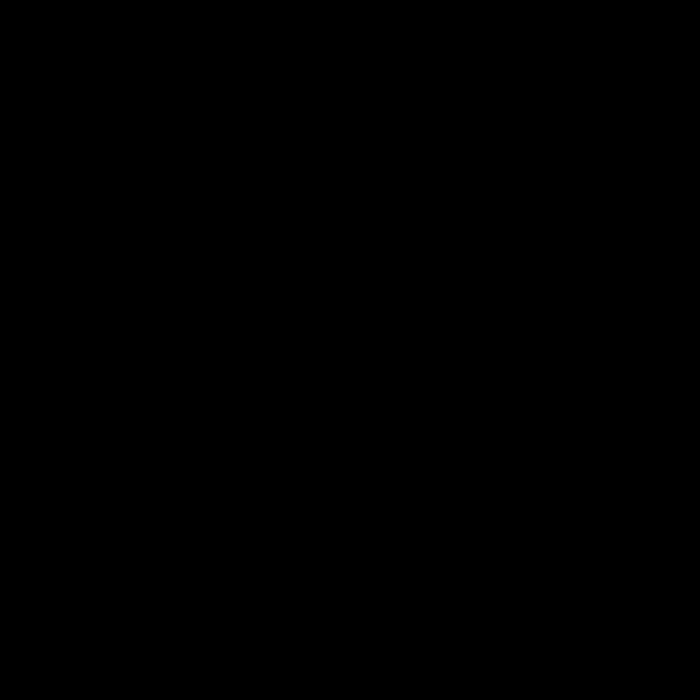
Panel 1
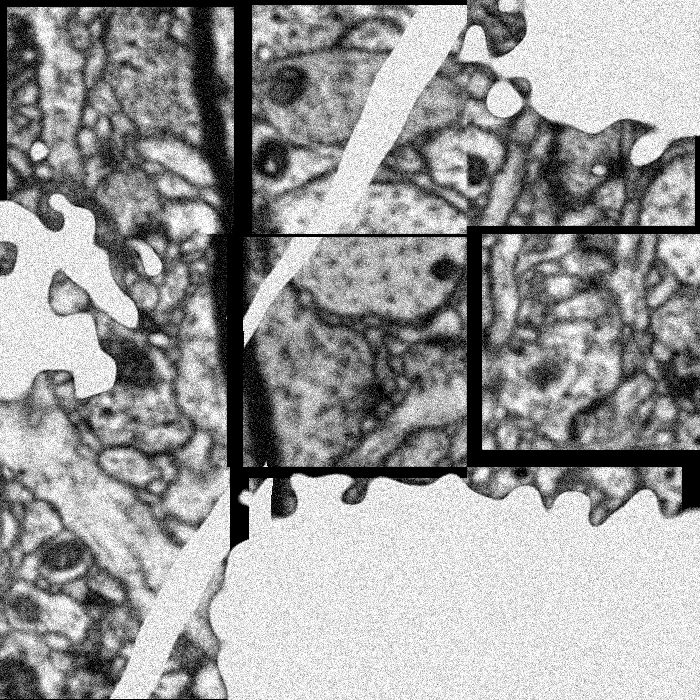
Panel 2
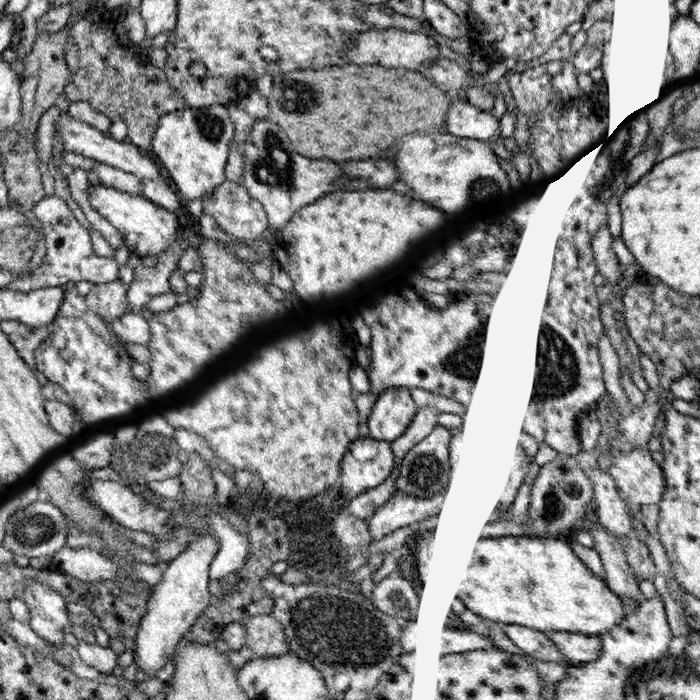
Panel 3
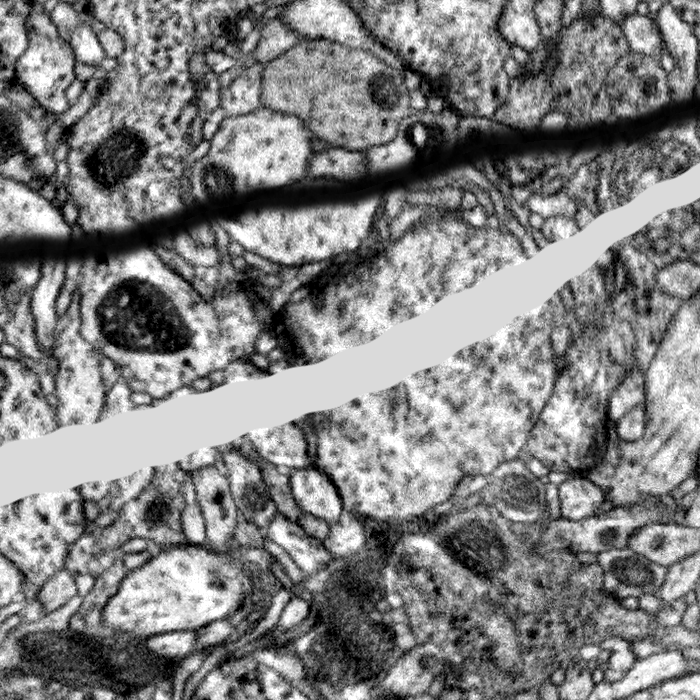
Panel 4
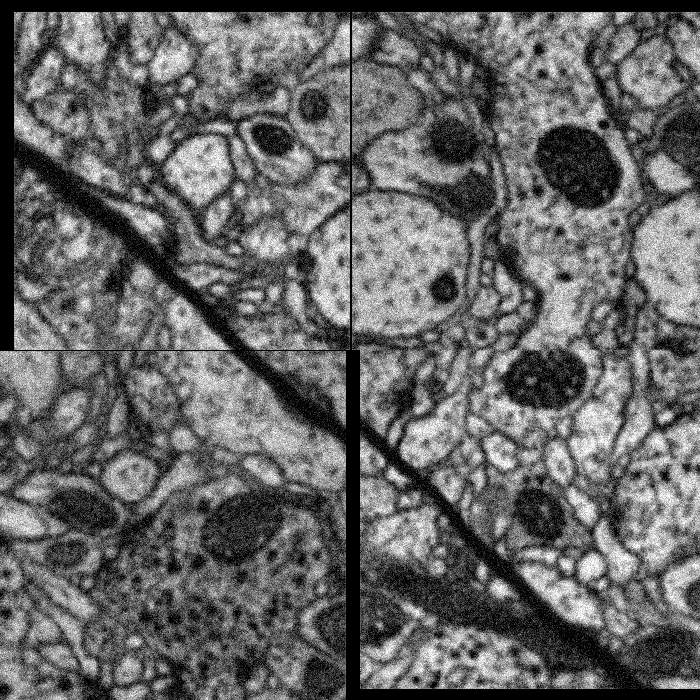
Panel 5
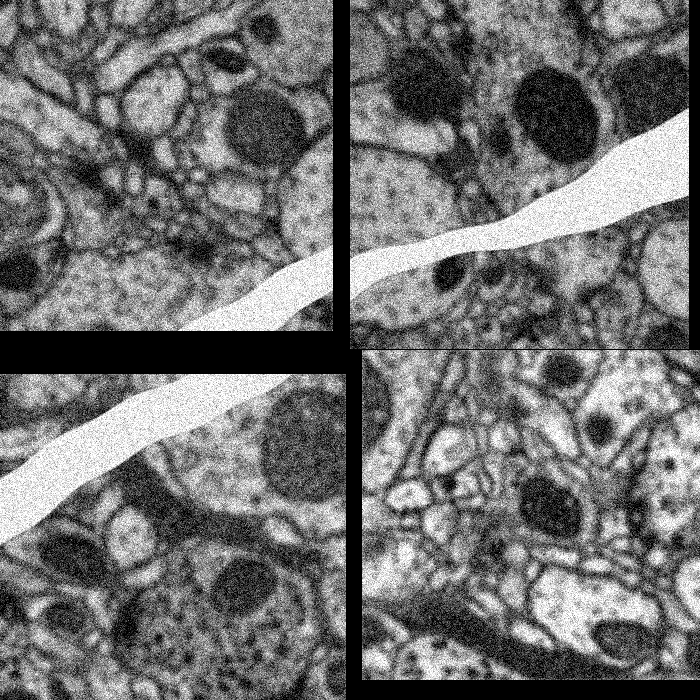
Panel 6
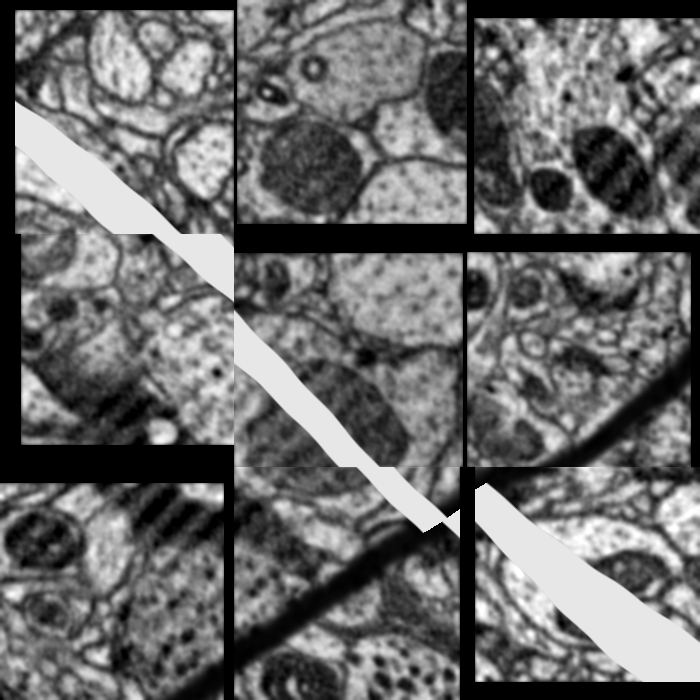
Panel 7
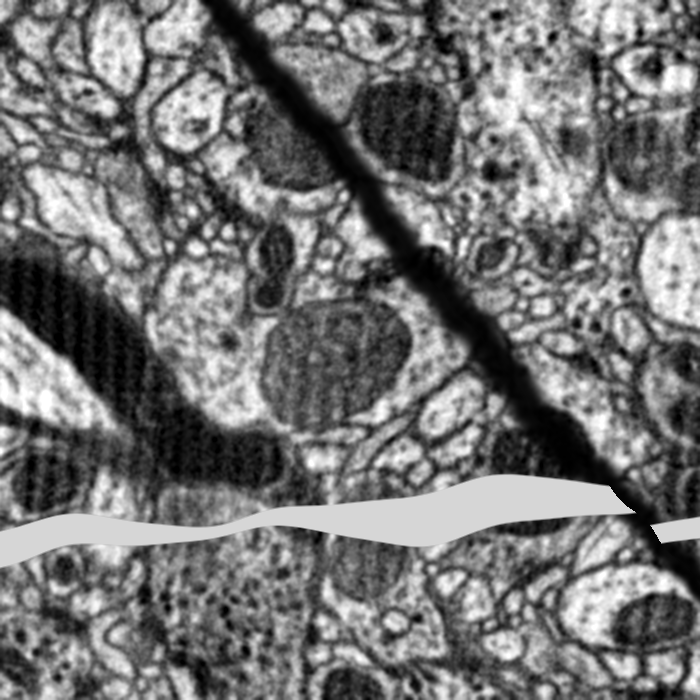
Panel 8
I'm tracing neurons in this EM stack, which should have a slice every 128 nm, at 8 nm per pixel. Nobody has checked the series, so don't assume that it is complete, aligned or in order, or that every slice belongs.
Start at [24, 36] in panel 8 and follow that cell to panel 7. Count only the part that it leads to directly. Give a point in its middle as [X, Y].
[75, 79]

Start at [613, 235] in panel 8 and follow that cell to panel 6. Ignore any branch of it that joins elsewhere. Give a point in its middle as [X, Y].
[615, 318]

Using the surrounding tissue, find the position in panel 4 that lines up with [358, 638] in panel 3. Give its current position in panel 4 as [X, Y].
[330, 661]

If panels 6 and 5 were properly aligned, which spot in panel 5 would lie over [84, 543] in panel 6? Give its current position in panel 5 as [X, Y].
[78, 485]

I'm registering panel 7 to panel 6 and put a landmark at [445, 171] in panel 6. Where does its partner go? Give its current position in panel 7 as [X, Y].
[491, 210]

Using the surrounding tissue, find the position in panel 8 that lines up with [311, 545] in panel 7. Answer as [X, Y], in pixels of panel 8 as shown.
[320, 478]

